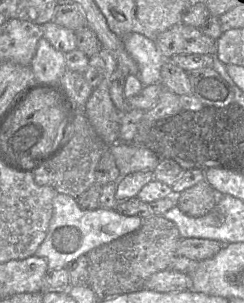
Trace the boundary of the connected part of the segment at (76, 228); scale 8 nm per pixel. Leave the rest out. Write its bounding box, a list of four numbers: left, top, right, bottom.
[35,193,145,270]

